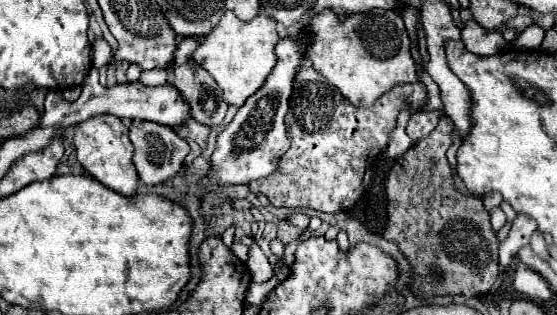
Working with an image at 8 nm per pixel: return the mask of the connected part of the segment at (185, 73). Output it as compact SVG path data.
M185 36L185 38L177 38L177 52L175 52L175 66L171 70L171 78L169 82L181 92L183 100L187 100L189 108L191 108L191 118L195 118L197 122L205 124L205 126L217 126L223 122L225 112L227 112L227 102L223 100L223 90L219 90L219 86L215 84L215 80L209 76L207 70L199 68L199 64L191 64L191 52L195 52L195 48L201 44L199 38L195 36Z

